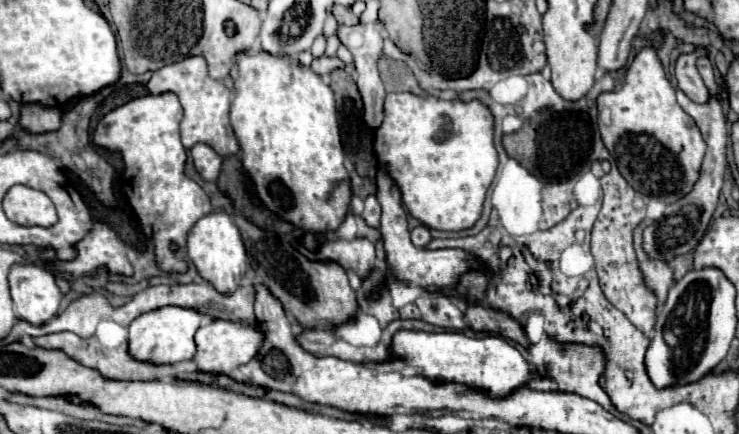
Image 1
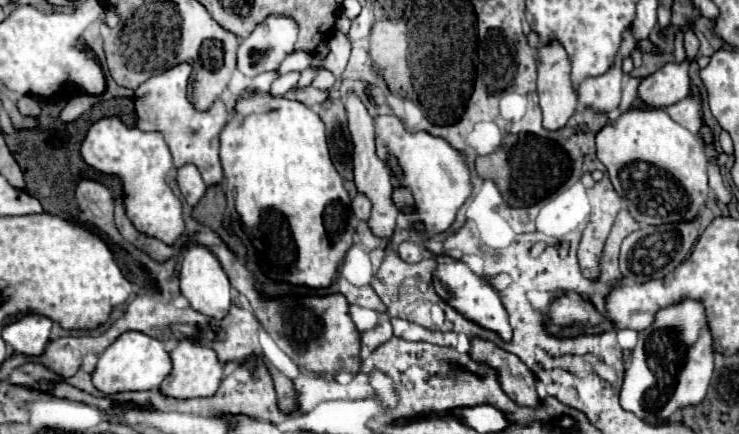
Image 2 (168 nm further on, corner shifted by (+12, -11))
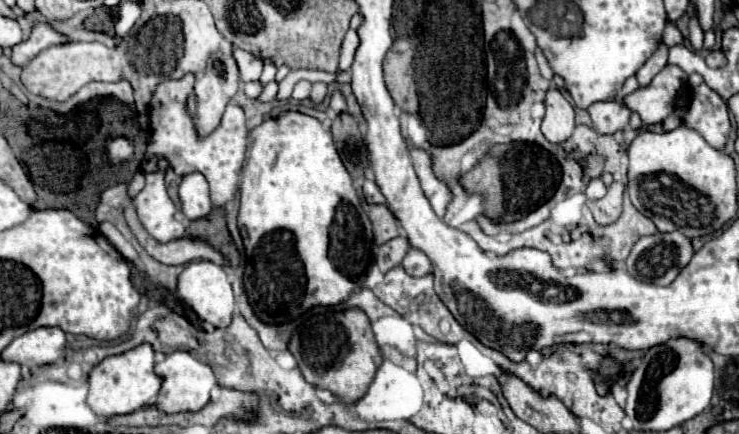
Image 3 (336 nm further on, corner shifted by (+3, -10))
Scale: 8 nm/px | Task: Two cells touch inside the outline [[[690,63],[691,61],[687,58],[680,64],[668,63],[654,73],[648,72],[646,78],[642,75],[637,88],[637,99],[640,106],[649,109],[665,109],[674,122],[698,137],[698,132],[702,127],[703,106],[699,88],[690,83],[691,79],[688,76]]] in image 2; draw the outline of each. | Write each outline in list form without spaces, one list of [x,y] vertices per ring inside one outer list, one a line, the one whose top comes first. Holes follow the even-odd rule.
[[[687,58],[680,64],[668,63],[654,73],[641,76],[637,88],[640,106],[649,109],[666,109],[680,103],[691,93],[691,79],[688,70],[691,61]]]
[[[692,86],[691,93],[687,98],[680,100],[680,103],[673,106],[667,106],[665,112],[670,115],[674,122],[693,132],[698,137],[698,132],[702,127],[702,107],[699,88]]]

